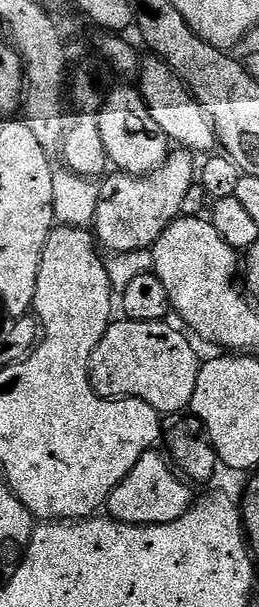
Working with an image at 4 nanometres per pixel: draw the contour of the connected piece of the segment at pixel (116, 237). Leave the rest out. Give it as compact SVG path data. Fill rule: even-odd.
M174 150L157 170L147 176L129 176L127 172L119 171L115 171L114 176L107 175L98 189L98 205L92 221L97 243L105 251L107 248L107 253L110 254L153 249L154 243L158 241L160 234L164 234L167 226L182 216L184 198L196 183L194 160L191 153Z

